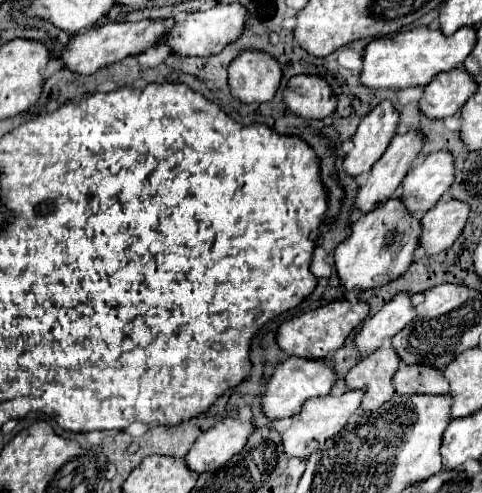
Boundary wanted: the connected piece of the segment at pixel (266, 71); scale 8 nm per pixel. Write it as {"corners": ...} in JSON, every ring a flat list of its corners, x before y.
{"corners":[[259,50,241,52,229,66,231,94,247,104,271,102,281,82,279,62]]}

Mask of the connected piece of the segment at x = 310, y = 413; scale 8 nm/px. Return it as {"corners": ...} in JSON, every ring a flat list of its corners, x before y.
{"corners":[[347,390,339,396,321,396,321,398,313,398,309,402,305,402,303,410,293,416,291,428,287,432,283,432,283,436,281,436,283,452,287,456,309,458,313,452,317,452,323,446,325,440,339,434,347,426,351,416,359,414,363,396,365,396,365,390]]}

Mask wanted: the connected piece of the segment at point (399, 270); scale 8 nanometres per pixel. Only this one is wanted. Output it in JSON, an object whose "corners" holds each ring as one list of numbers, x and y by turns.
{"corners":[[389,198,373,212,363,214,357,222,353,222,353,234,335,250,335,268,345,290,353,290,355,286,377,288,405,274,419,250,419,236,421,218,409,214,401,198]]}

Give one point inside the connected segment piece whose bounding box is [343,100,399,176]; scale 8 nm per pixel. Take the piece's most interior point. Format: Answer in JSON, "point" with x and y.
{"point":[375,132]}

